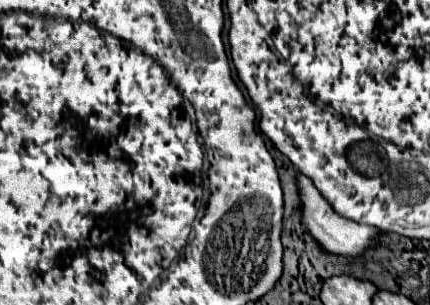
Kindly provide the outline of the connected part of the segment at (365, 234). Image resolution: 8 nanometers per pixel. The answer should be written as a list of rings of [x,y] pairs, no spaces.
[[[298,175],[298,189],[300,189],[298,193],[300,193],[300,201],[302,201],[302,225],[322,245],[322,249],[326,249],[330,253],[336,253],[336,255],[356,257],[356,255],[362,255],[368,247],[376,245],[376,235],[380,235],[380,231],[338,215],[332,209],[332,205],[320,195],[320,191],[312,185],[312,181],[308,177]]]

